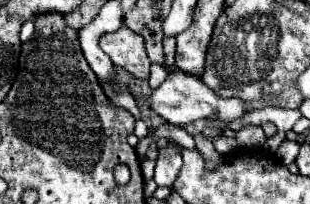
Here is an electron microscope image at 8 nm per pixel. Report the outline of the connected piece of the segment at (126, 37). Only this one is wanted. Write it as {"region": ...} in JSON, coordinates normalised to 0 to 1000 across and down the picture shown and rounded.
{"region":[[[403,123],[319,191],[319,230],[358,279],[371,328],[416,348],[442,387],[481,377],[487,299],[461,240],[461,191]]]}

